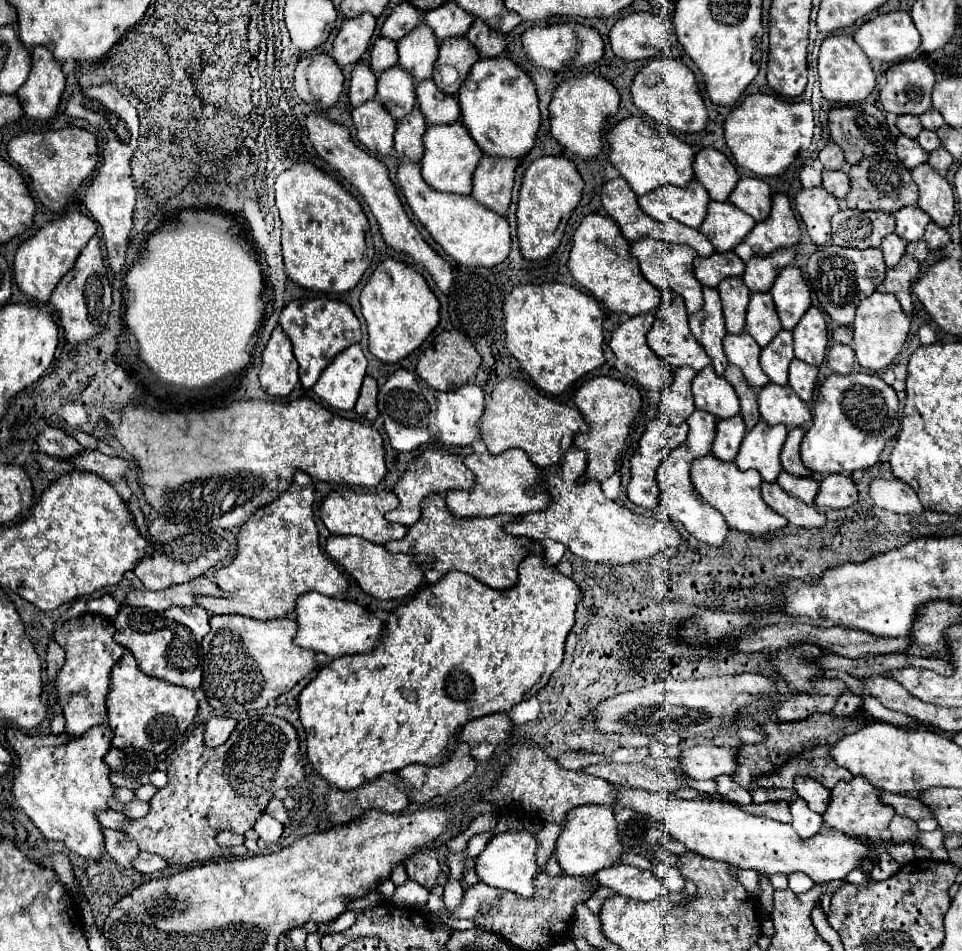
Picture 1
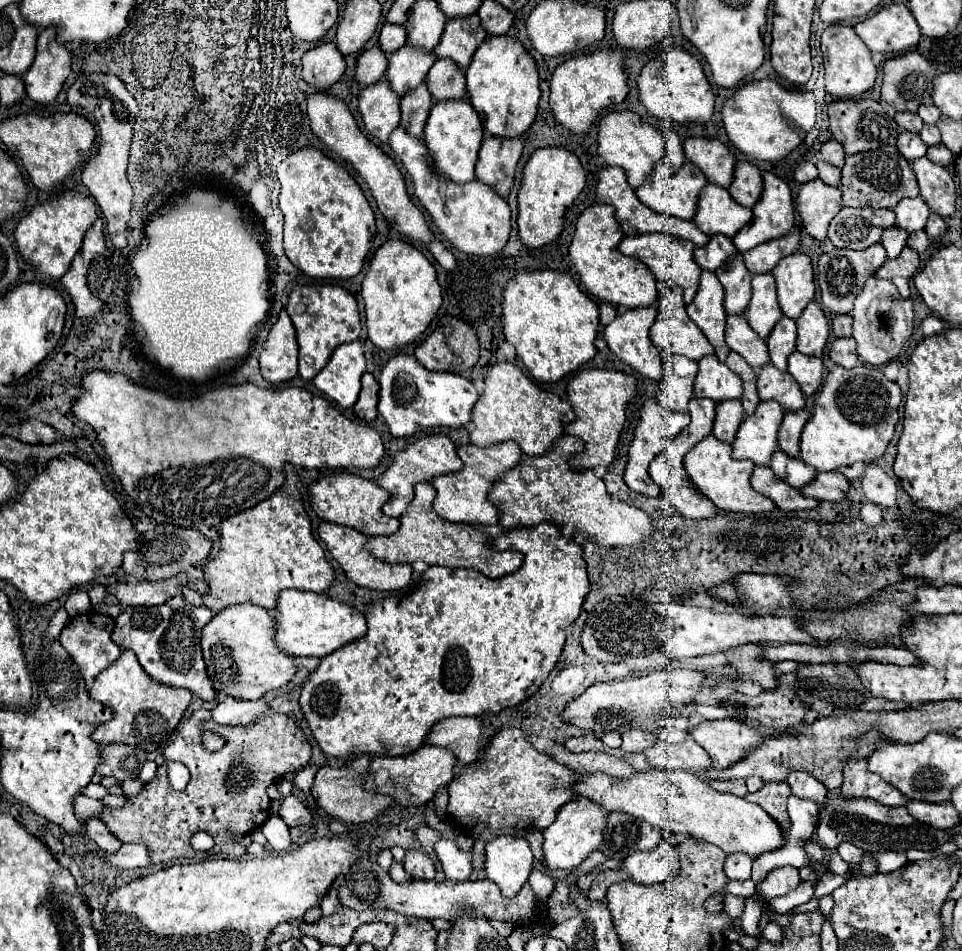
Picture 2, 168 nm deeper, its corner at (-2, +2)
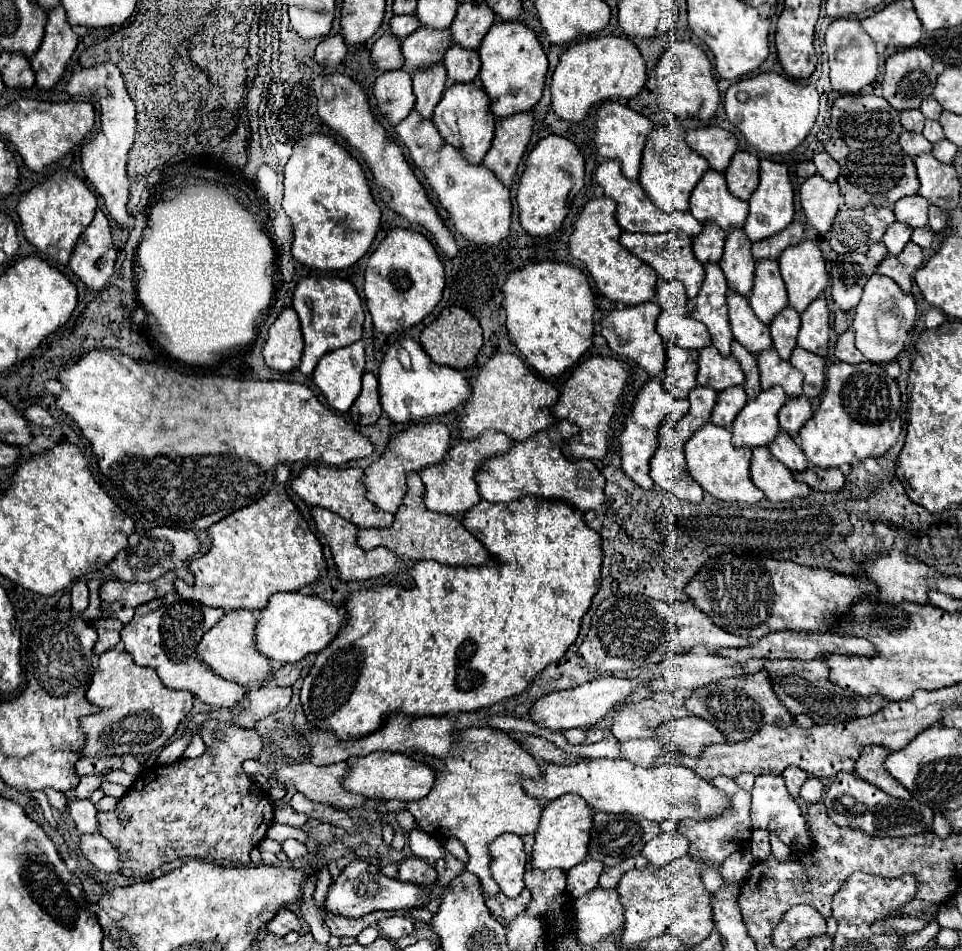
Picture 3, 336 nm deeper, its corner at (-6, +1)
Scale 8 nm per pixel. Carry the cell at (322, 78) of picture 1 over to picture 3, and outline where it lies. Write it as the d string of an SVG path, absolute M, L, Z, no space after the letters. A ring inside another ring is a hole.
M329 35L325 37L315 49L315 61L321 65L339 65L347 55L343 35Z

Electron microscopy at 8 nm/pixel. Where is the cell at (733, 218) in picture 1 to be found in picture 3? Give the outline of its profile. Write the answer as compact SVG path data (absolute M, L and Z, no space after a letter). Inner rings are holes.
M707 169L693 189L689 205L689 211L699 223L715 221L725 231L731 227L743 227L749 211L749 203L733 197L727 189L725 175L715 169Z

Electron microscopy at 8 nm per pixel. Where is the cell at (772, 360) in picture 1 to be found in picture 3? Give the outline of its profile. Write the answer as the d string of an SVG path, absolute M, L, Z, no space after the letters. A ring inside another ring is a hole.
M785 307L779 317L775 317L771 323L771 337L773 337L773 347L781 355L781 359L789 359L791 351L797 345L797 333L799 333L799 313L791 307Z

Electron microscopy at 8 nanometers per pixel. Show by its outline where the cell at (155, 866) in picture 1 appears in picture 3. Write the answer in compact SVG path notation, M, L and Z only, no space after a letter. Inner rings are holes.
M85 833L79 837L79 847L85 859L89 859L99 871L117 873L121 867L121 855L111 847L111 843L99 833Z

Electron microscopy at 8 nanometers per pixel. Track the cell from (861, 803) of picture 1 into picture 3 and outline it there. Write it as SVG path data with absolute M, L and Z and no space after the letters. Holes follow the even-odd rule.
M869 745L861 751L857 763L855 763L855 773L861 779L867 779L869 783L873 783L875 787L881 787L885 793L899 797L899 799L909 799L909 791L899 785L899 781L895 777L891 777L885 769L885 759L891 751L887 751L887 747L883 745Z

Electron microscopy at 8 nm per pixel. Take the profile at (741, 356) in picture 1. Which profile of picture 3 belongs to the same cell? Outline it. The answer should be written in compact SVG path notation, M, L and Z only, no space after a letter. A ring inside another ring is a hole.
M729 289L727 305L729 305L729 321L731 321L733 335L743 347L747 347L747 351L759 353L759 351L773 347L773 341L769 335L769 325L761 323L755 317L745 295L739 295Z

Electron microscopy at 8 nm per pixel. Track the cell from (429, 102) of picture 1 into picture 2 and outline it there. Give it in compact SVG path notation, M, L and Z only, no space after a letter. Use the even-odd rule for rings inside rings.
M437 60L431 66L431 70L425 78L425 84L431 90L431 96L435 102L463 100L467 96L465 72L447 60Z

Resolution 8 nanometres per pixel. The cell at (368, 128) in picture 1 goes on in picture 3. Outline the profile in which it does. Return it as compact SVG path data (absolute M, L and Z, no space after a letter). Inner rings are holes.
M405 69L387 71L375 81L377 109L391 125L403 121L415 105L415 95L411 89L411 75Z

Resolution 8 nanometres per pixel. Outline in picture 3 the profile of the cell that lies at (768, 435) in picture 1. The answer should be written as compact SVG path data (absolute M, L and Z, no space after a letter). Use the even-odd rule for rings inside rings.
M777 385L771 389L763 389L757 397L749 399L745 407L733 421L733 445L735 447L759 447L769 445L779 433L777 413L787 401L785 391Z

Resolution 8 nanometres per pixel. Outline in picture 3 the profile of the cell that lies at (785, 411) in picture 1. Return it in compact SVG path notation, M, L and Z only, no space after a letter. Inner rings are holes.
M775 349L761 351L757 355L757 363L761 371L763 389L781 385L789 397L803 395L803 373L795 369L789 361L783 361Z

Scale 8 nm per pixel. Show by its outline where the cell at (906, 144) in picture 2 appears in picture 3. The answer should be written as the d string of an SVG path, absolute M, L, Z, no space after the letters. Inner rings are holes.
M903 131L901 137L899 137L899 145L903 147L903 151L911 157L917 157L921 153L931 153L931 143L921 135L921 133L909 133L909 131Z

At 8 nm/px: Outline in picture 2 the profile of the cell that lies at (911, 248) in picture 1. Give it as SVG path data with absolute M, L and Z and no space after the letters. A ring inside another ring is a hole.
M919 230L919 232L915 232L915 234L909 234L909 238L907 238L907 246L909 246L909 248L913 248L915 252L923 254L923 252L927 250L927 246L929 246L927 234L925 234L923 230Z

